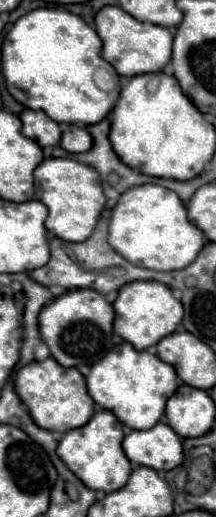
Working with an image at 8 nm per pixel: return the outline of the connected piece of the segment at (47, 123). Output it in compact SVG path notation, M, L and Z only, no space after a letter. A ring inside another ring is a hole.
M25 109L21 115L23 121L23 135L37 141L41 147L57 145L61 139L61 125L55 123L51 117L43 115L43 111Z

